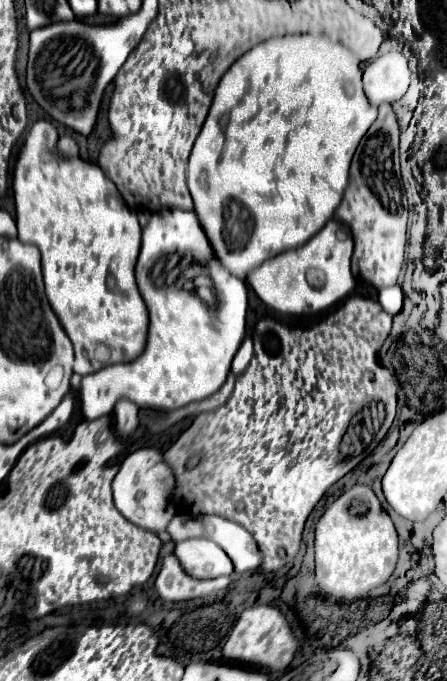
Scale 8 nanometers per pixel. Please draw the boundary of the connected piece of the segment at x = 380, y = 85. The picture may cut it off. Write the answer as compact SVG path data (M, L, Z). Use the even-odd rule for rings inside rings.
M401 52L377 56L363 72L363 88L373 106L397 102L409 88L407 58Z

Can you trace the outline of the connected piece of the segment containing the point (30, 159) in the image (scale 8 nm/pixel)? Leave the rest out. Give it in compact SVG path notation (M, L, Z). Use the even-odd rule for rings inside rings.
M37 120L25 136L13 168L17 238L39 248L47 300L73 342L73 372L87 376L101 370L105 364L133 362L145 348L149 316L133 276L141 244L141 226L138 213L129 210L119 196L119 190L111 184L103 170L79 156L59 154L57 140L59 134L49 120ZM103 350L109 358L101 358Z

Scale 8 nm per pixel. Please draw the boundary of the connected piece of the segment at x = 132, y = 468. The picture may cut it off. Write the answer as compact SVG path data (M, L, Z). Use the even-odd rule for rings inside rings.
M139 448L131 452L113 480L113 498L117 510L127 520L145 530L163 532L175 516L175 476L163 460L163 454L155 448Z

